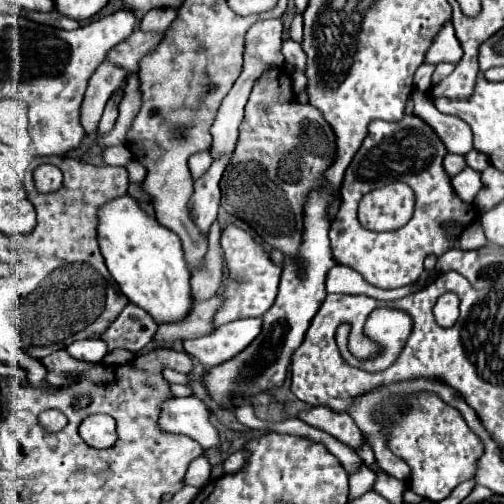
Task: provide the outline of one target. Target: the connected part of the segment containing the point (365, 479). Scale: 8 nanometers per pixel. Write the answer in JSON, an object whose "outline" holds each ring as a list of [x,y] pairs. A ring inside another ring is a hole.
{"outline":[[[361,464],[355,472],[351,472],[351,474],[349,474],[351,500],[357,498],[357,496],[361,496],[361,494],[365,494],[367,490],[371,490],[373,482],[375,482],[375,474],[371,474],[371,470],[369,470],[365,464]]]}

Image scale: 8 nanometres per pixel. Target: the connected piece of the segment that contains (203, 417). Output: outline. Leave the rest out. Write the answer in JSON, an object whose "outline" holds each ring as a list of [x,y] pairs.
{"outline":[[[171,398],[159,412],[159,430],[167,434],[185,434],[199,442],[203,448],[219,444],[217,430],[209,420],[207,406],[197,398]]]}

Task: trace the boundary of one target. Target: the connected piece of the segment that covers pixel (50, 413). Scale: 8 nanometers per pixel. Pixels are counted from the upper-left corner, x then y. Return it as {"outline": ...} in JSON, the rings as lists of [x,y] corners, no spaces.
{"outline":[[[47,410],[39,414],[39,426],[47,432],[59,432],[67,424],[67,418],[59,410]]]}

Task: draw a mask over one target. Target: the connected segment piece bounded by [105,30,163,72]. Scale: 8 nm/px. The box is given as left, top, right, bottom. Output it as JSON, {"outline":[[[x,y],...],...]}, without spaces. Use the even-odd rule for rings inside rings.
{"outline":[[[137,30],[125,42],[109,50],[105,56],[105,62],[113,62],[121,68],[127,68],[129,72],[135,72],[139,68],[139,60],[143,58],[143,54],[153,50],[161,38],[163,34],[151,34],[151,32]]]}

